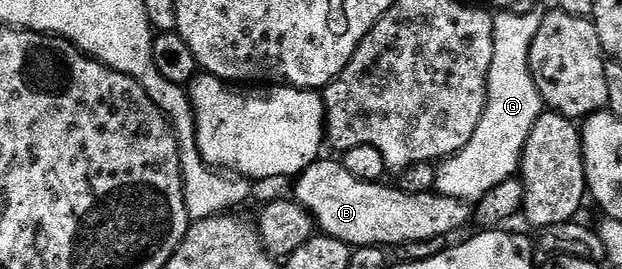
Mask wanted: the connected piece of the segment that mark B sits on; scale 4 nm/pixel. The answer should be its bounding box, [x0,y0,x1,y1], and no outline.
[295,157,474,249]

